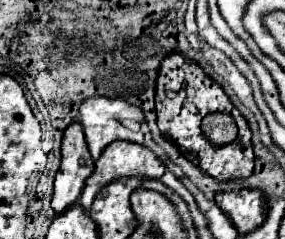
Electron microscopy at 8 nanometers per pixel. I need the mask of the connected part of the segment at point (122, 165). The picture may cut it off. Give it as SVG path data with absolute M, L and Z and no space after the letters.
M113 141L105 147L103 155L95 163L95 171L85 183L79 205L89 211L99 189L121 177L147 177L159 179L165 173L165 165L145 147L129 141Z

